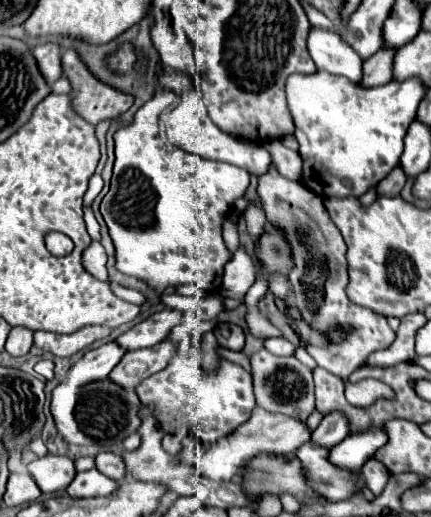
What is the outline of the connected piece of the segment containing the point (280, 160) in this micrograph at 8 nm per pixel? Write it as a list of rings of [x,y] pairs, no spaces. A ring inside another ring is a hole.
[[[268,140],[262,144],[272,154],[272,164],[278,168],[278,172],[290,180],[300,180],[302,170],[302,158],[298,152],[286,148],[280,140]]]

